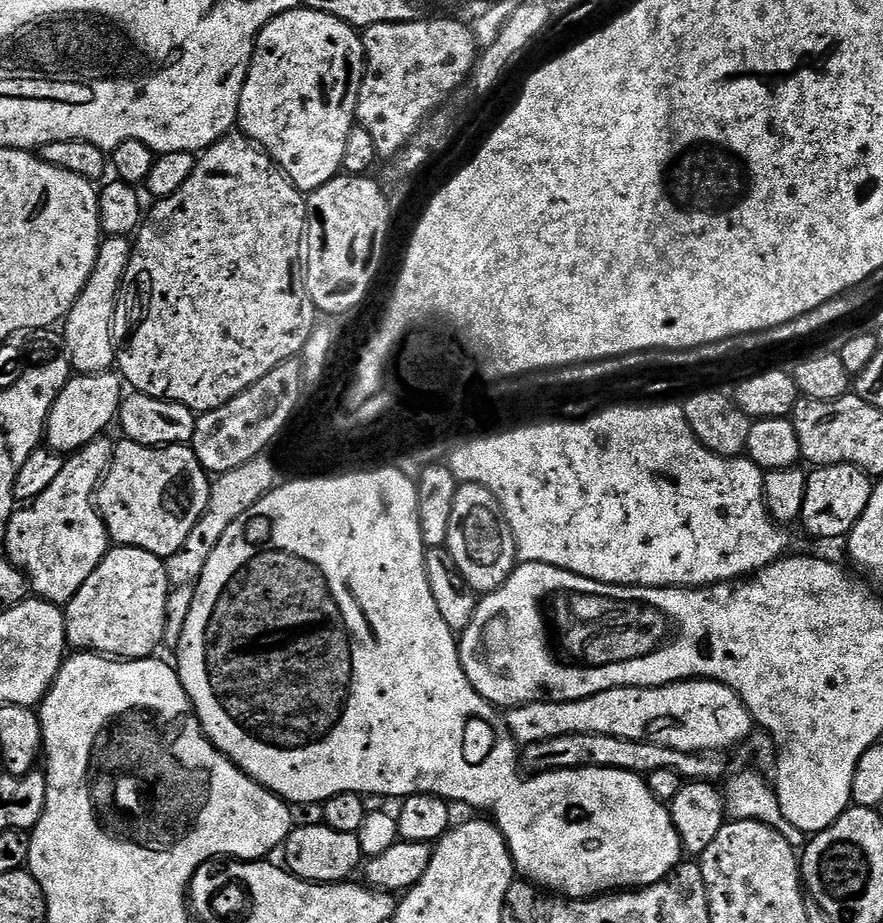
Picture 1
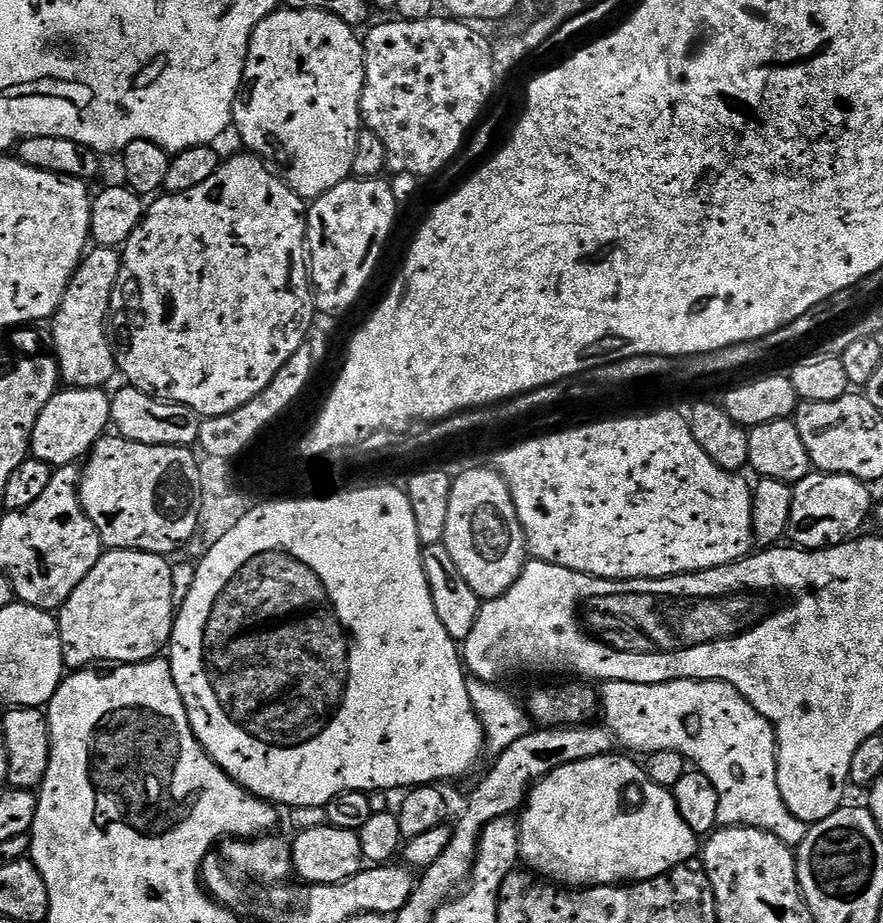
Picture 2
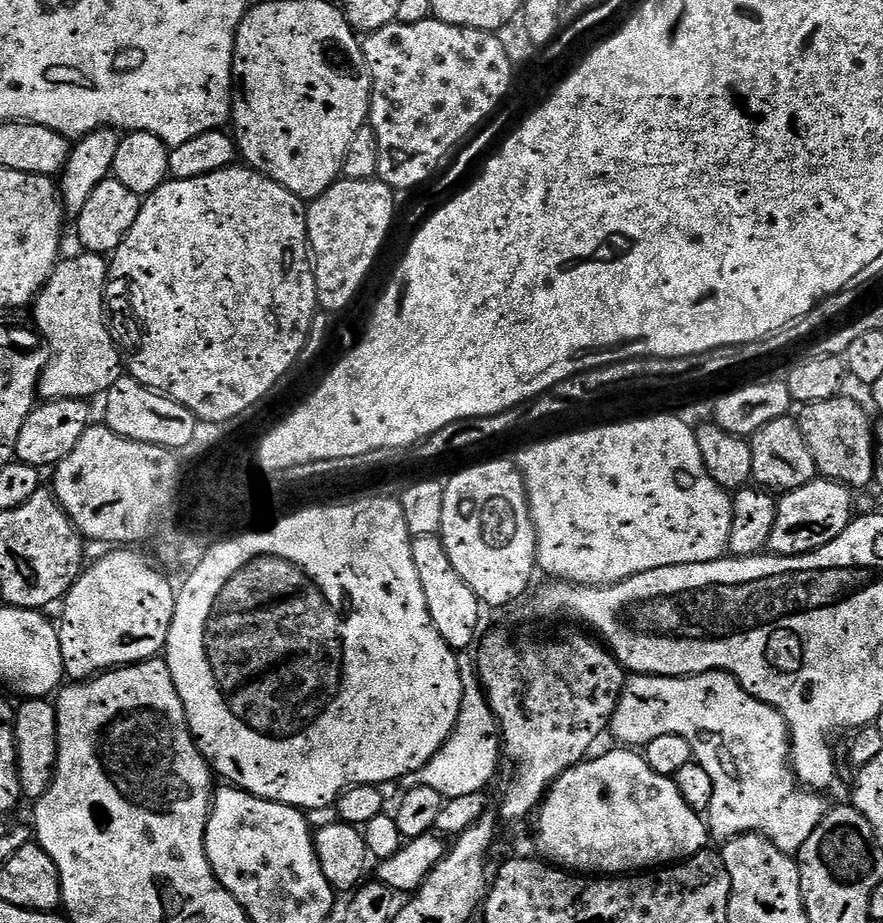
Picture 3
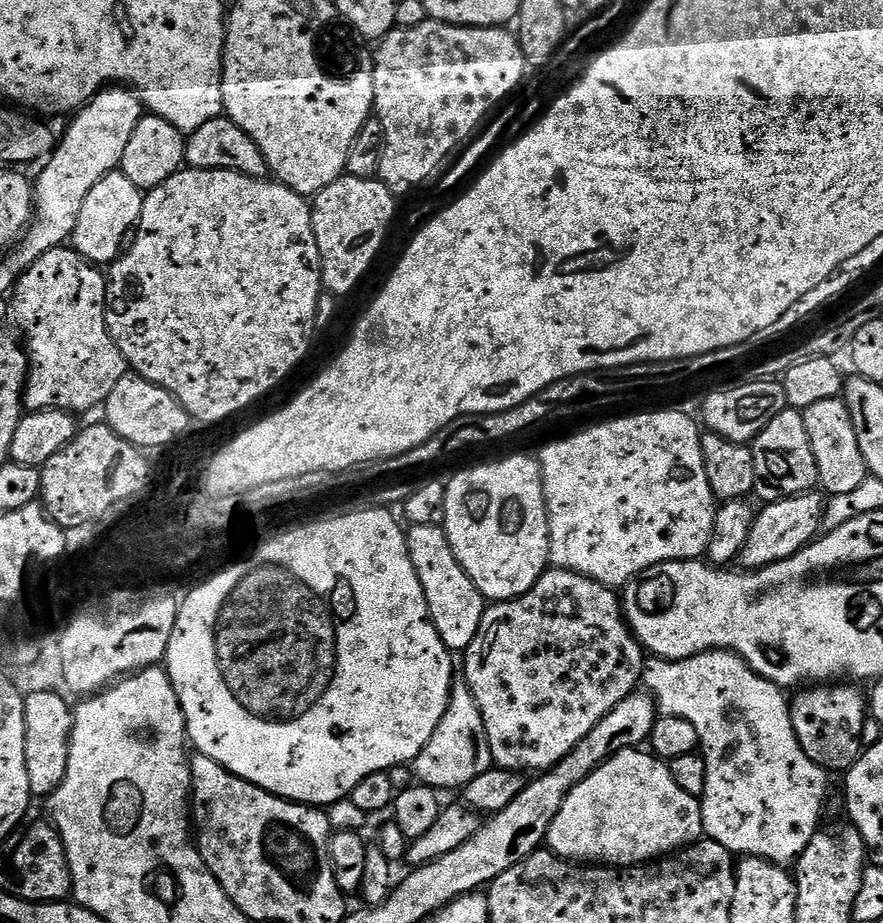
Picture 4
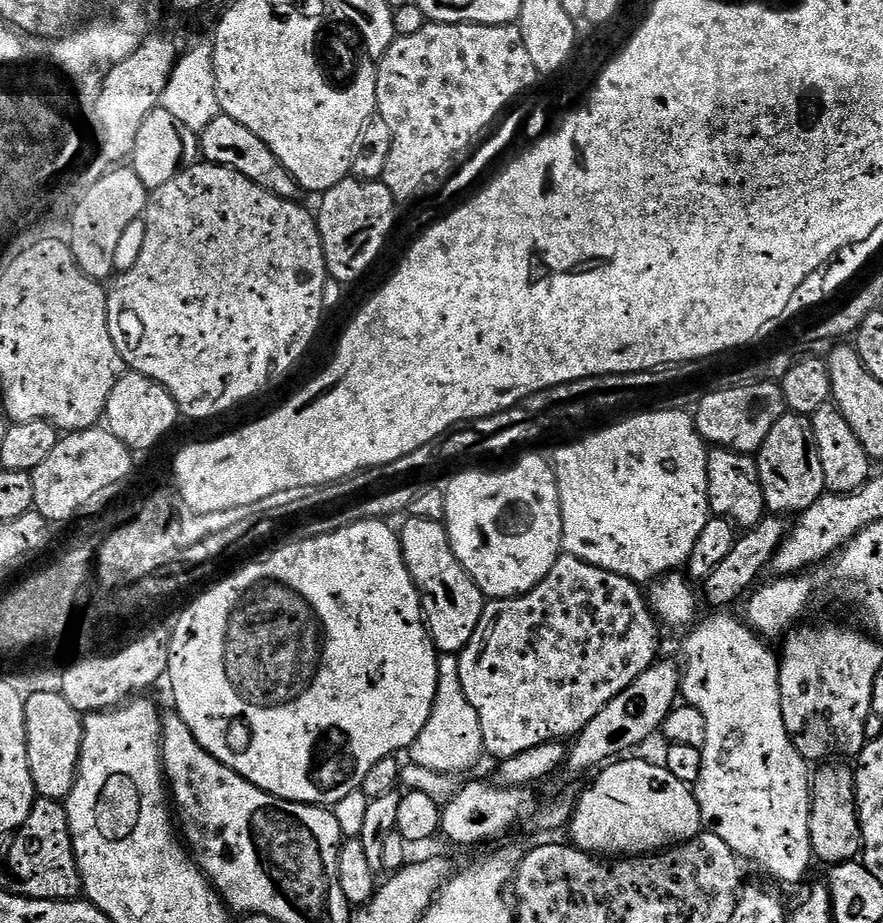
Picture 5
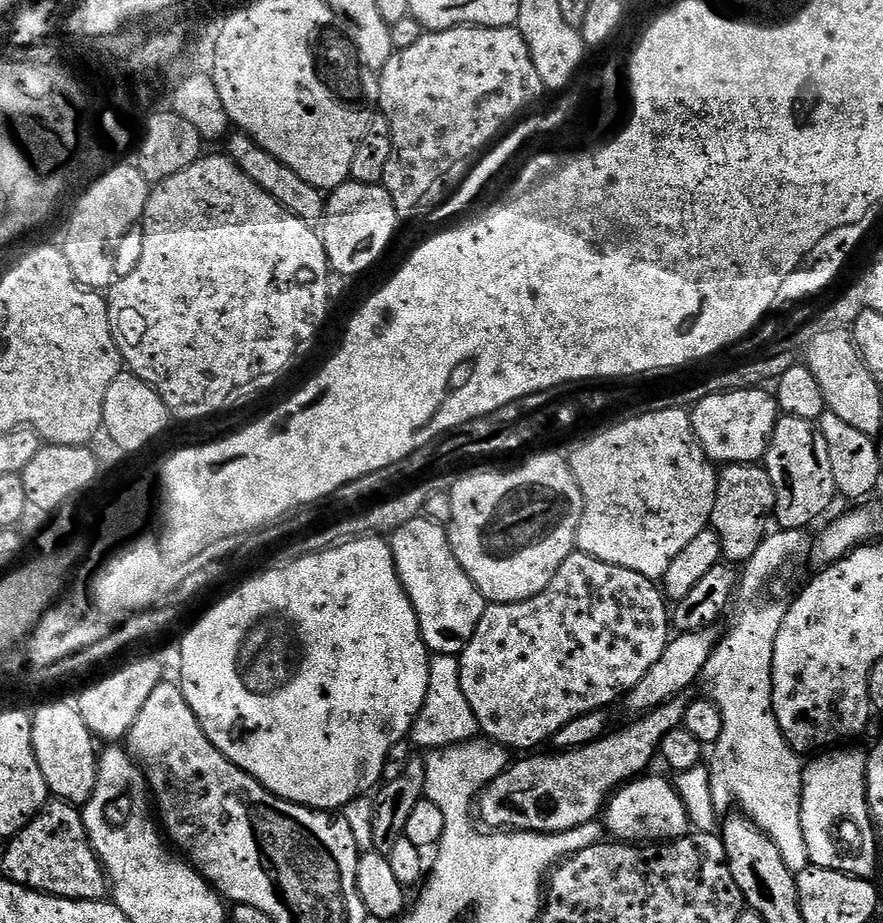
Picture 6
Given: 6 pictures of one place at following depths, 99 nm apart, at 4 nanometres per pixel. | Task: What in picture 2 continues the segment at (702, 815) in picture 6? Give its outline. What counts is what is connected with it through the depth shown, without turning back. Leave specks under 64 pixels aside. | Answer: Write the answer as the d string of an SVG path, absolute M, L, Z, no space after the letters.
M671 680L668 684L635 684L634 682L607 681L602 688L606 727L617 741L636 752L651 754L662 750L674 750L683 754L718 790L717 825L726 828L760 828L774 834L783 844L799 846L806 838L809 825L803 824L782 802L782 790L778 790L776 769L776 732L772 723L734 686L721 680Z

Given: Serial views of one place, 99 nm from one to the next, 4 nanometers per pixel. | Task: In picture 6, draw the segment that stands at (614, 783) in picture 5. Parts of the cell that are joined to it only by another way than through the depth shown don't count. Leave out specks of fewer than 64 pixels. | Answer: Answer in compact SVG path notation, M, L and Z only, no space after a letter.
M644 774L616 789L602 812L602 820L620 842L667 842L687 836L688 811L675 783L664 776Z

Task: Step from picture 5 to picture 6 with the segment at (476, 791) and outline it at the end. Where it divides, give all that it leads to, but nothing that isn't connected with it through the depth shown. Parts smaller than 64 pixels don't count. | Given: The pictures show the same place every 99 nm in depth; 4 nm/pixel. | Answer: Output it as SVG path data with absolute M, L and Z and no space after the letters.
M683 695L673 696L671 700L667 700L662 706L658 706L652 712L645 712L643 716L635 717L625 728L620 728L617 732L609 731L607 734L595 740L592 744L587 744L581 748L569 748L561 751L559 754L552 754L556 756L536 756L540 754L532 754L529 760L520 760L517 762L509 763L508 767L504 769L502 774L498 774L494 779L485 786L480 792L478 797L478 820L485 829L488 830L511 830L514 832L565 832L572 830L583 824L593 823L601 815L602 809L605 807L606 801L611 797L612 793L617 788L625 785L630 780L637 779L641 774L649 771L648 763L653 759L654 761L658 756L658 749L662 738L666 738L666 734L670 734L675 728L681 727L684 722L684 711L688 709L689 701Z

